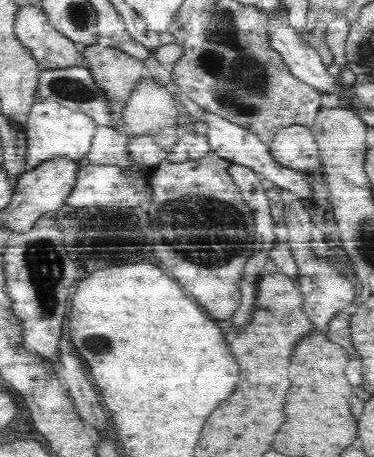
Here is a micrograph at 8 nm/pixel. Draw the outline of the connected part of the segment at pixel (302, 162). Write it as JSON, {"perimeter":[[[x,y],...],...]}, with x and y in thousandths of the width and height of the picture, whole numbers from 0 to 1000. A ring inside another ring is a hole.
{"perimeter":[[[794,269],[749,282],[719,319],[725,339],[751,361],[794,372],[845,370],[858,361],[845,295],[824,274]]]}

